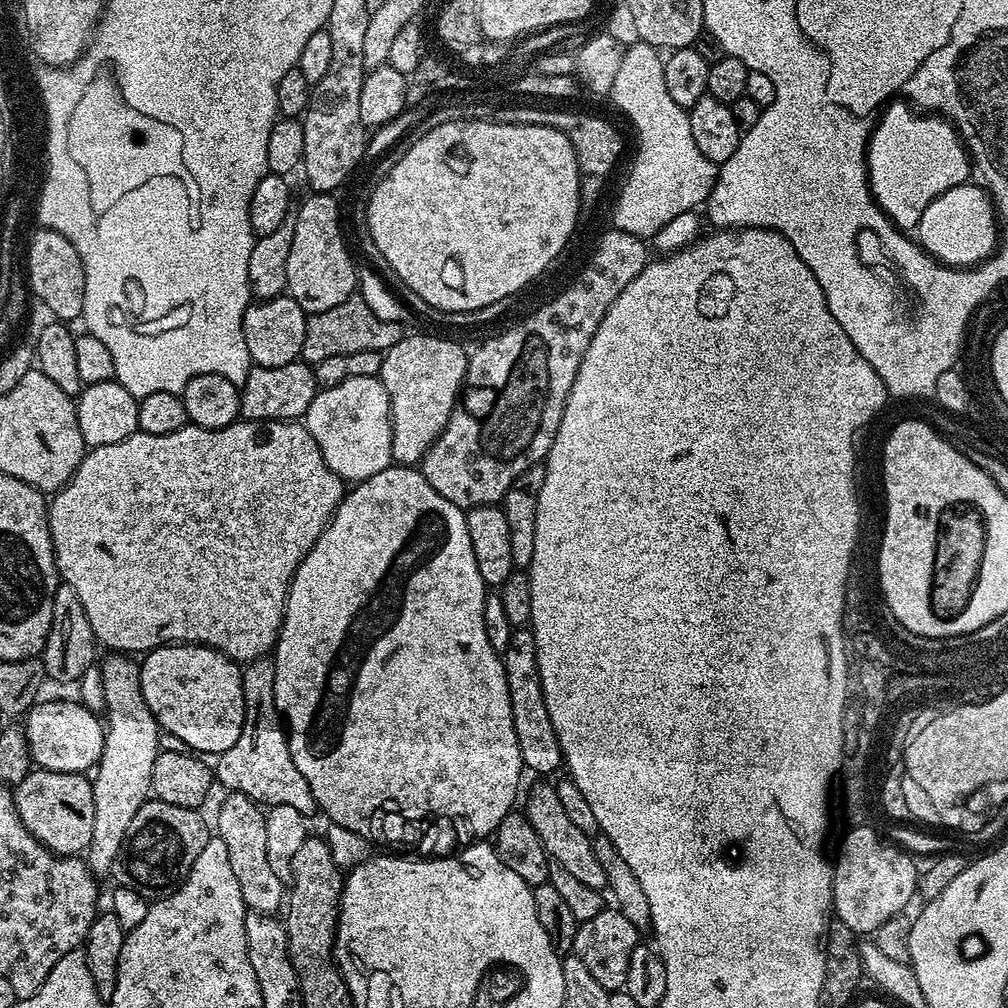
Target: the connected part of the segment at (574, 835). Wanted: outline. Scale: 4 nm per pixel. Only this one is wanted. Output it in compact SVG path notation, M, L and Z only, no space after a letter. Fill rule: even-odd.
M551 783L534 785L528 796L528 805L523 805L522 811L530 826L534 826L534 834L538 834L542 846L555 863L570 870L570 874L574 874L574 878L579 878L581 882L586 882L586 886L607 889L608 875L606 870L602 870L602 862L598 862L596 857L593 837L582 834L582 830L578 830L578 826L574 826L574 822L566 818L566 810L562 810L562 802Z

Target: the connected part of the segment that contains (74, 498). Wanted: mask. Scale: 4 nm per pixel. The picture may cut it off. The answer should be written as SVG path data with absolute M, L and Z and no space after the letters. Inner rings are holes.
M240 418L225 428L189 426L174 430L174 434L161 436L138 430L122 442L85 451L71 480L51 497L48 504L48 529L52 535L59 579L74 586L74 594L78 594L82 601L82 610L86 610L86 618L90 618L90 626L103 647L105 644L108 650L116 654L147 654L153 648L163 648L166 644L203 644L205 648L214 648L231 660L251 662L267 657L275 649L292 575L332 521L336 507L345 495L345 481L328 469L320 448L303 423Z

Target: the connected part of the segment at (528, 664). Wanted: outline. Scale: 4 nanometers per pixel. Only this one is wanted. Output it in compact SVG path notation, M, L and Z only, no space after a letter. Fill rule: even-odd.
M520 626L510 634L510 642L502 653L506 670L506 686L510 690L510 710L514 718L514 734L518 738L520 757L525 769L532 772L552 772L561 767L564 755L558 742L558 734L554 730L554 722L550 722L550 714L546 714L546 698L542 694L542 682L538 674L538 654L534 634L527 627Z

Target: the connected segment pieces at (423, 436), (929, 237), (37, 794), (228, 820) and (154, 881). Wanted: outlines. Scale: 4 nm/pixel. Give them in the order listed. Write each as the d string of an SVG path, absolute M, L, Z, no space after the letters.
M405 334L402 339L395 346L389 348L387 352L383 353L384 361L380 367L379 379L382 386L388 395L390 402L390 410L392 411L392 459L400 466L416 466L423 461L425 454L430 450L433 442L440 437L442 430L446 426L446 422L450 418L450 414L454 410L454 406L460 399L460 389L464 387L464 375L469 366L469 353L464 353L464 348L460 344L455 344L452 340L447 340L444 336L412 336L412 334Z
M962 183L936 197L916 227L921 247L947 267L975 267L983 263L995 253L1000 240L995 203L981 185L972 183Z
M33 767L22 778L20 784L15 785L16 809L20 820L38 838L41 844L57 856L74 856L83 853L92 843L94 834L94 790L92 780L83 772L55 772L45 768Z
M228 792L225 795L225 800L221 802L220 809L216 812L216 824L214 820L214 828L218 831L218 838L222 842L226 842L226 854L230 854L230 870L234 870L234 878L238 878L238 890L242 890L242 898L244 899L244 907L245 909L254 911L254 912L266 912L269 914L279 913L279 908L281 911L282 905L286 900L286 884L285 881L280 880L274 874L274 870L270 870L270 861L266 859L266 822L264 821L264 813L265 809L261 807L261 805L257 804L255 800L252 800L246 794L242 794L241 792Z
M149 798L145 804L138 806L138 814L134 814L130 821L126 838L122 838L120 847L119 863L122 868L124 864L125 874L133 880L129 881L141 889L164 888L163 890L171 889L177 882L183 881L192 868L194 858L202 854L202 846L206 846L210 839L209 821L207 824L200 814L197 809L170 806L170 802L155 798Z

